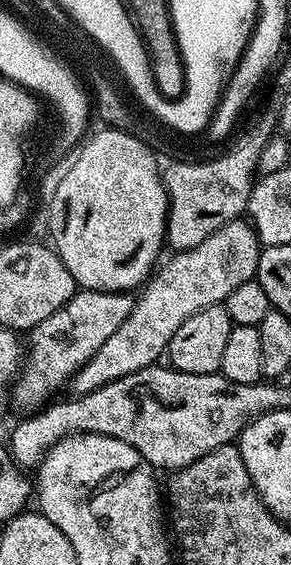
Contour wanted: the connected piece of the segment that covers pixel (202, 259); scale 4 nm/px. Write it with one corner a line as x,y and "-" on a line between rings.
243,218
231,220
221,226
221,230
209,234
201,246
184,252
176,251
175,257
142,285
129,318
113,330
113,335
103,343
101,350
97,350
97,354
93,354
93,358
89,358
87,365
71,377
69,388
72,388
72,393
84,396
125,374
152,367
158,361
155,359
166,353
167,343
181,328
181,322
209,306
223,304
237,286
256,279
260,251
259,235

